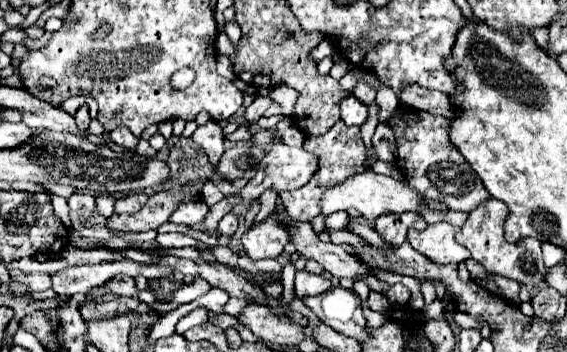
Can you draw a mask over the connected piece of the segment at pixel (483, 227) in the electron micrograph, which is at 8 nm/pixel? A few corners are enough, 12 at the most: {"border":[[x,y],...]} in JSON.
{"border":[[487,198],[457,240],[487,272],[541,282],[541,242],[503,238],[507,206]]}

